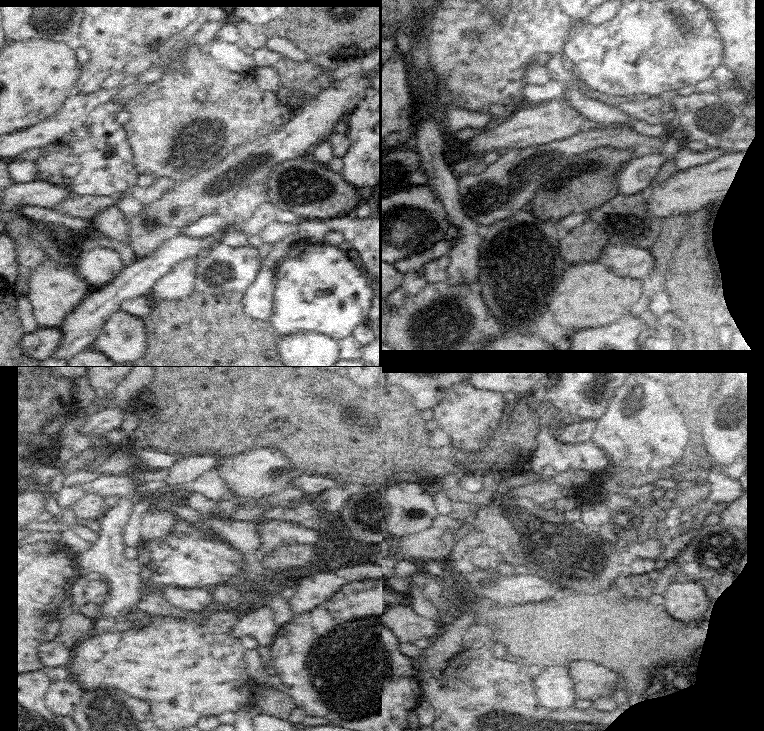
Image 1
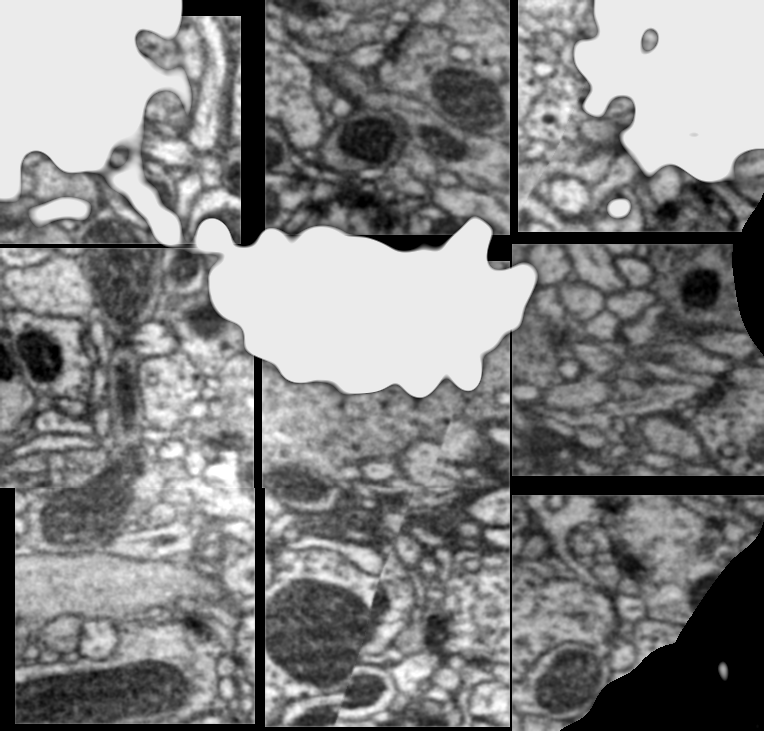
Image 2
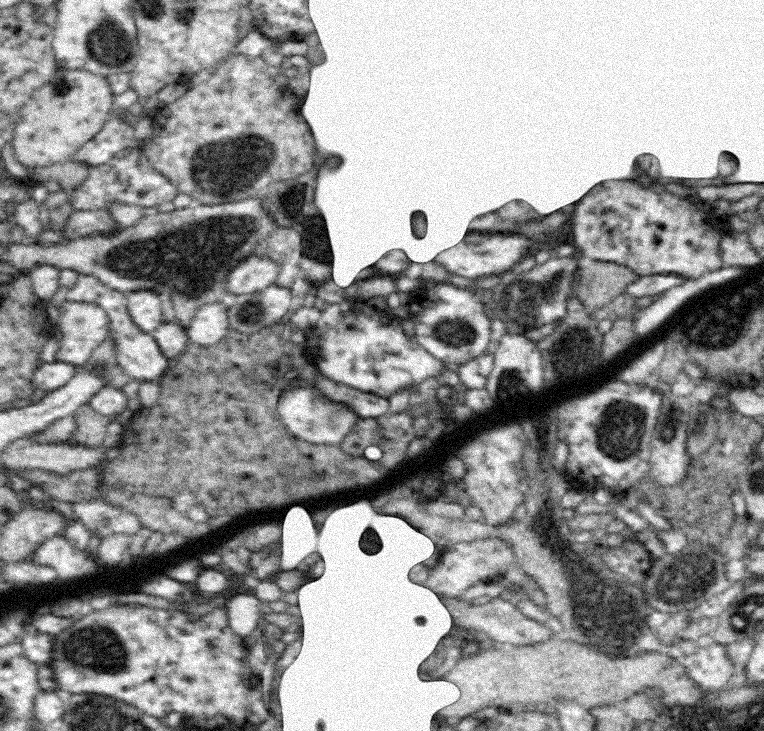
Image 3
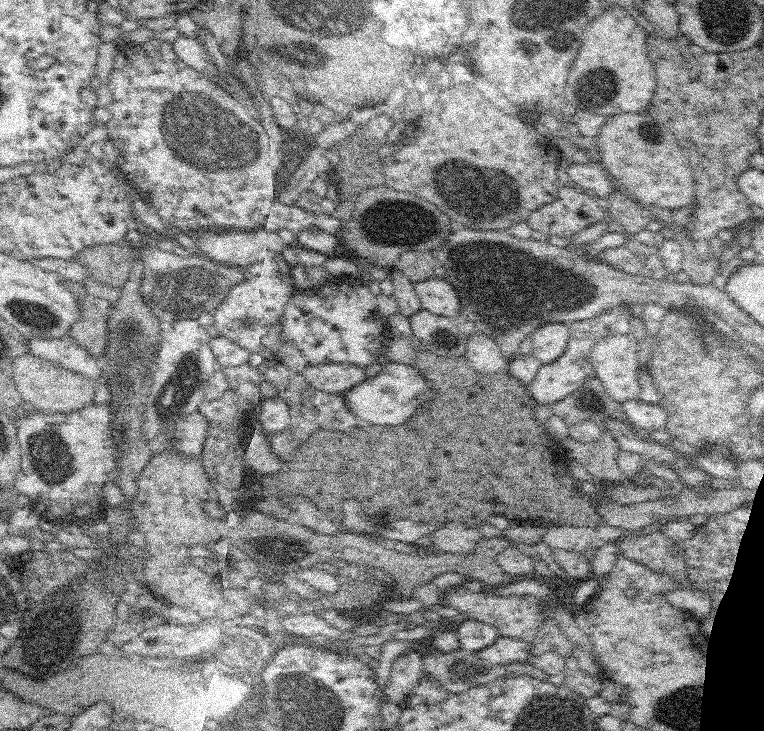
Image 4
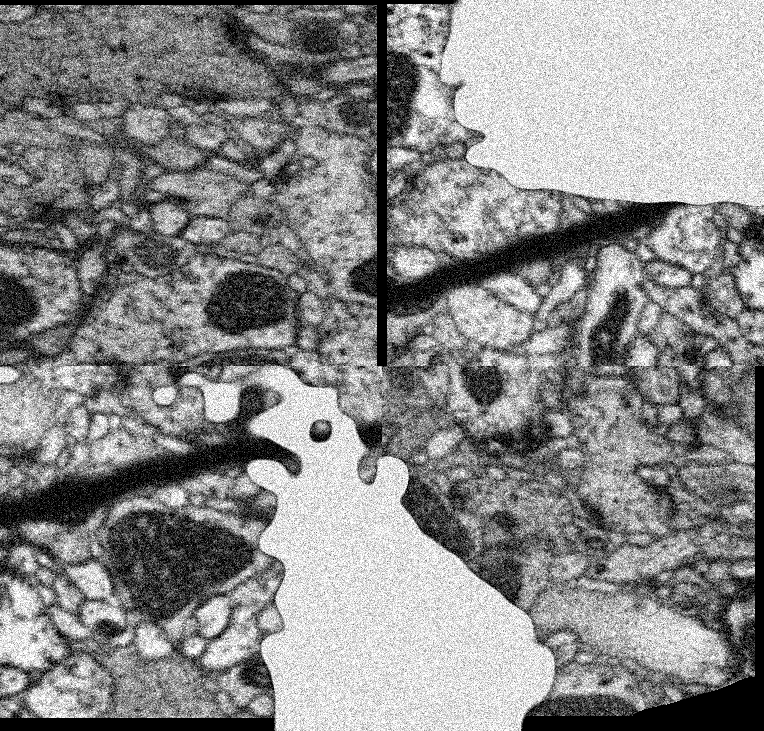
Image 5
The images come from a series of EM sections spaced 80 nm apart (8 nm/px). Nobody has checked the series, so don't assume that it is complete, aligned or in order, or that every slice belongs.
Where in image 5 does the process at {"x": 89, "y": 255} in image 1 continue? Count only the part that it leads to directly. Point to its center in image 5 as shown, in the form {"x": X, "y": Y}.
{"x": 214, "y": 616}

